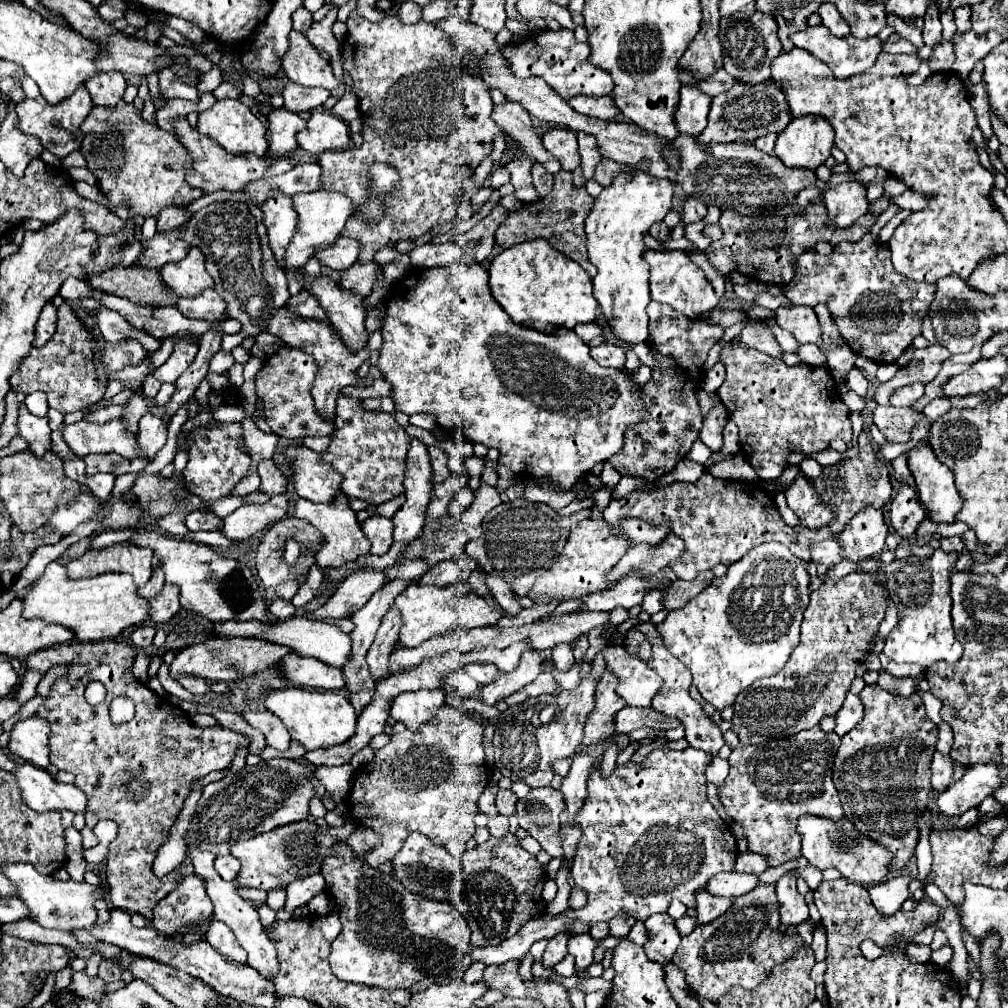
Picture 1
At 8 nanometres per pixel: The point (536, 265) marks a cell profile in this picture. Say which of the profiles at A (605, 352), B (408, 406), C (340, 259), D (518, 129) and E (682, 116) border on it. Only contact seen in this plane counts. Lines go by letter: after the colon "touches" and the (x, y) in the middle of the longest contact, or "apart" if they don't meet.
A: apart
B: touches (513, 319)
C: apart
D: apart
E: apart

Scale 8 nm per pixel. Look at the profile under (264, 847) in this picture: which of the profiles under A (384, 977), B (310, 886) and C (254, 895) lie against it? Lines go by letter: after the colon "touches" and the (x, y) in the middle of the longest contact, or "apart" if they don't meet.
A: touches (327, 855)
B: touches (302, 876)
C: touches (253, 887)

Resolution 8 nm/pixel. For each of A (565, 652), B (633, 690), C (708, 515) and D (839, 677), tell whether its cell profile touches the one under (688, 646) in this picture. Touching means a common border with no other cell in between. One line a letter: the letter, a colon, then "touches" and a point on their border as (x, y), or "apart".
A: apart
B: apart
C: touches (771, 540)
D: touches (787, 658)

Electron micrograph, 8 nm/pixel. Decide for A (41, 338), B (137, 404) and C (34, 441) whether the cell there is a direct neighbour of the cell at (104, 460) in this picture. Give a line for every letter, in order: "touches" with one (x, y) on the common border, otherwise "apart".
A: apart
B: apart
C: apart

